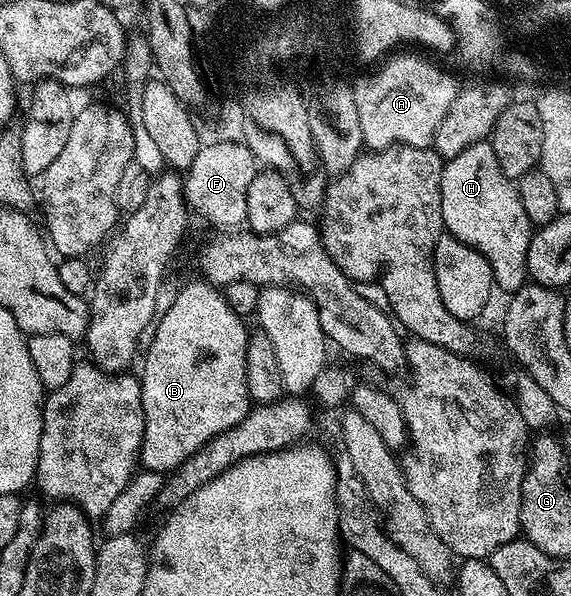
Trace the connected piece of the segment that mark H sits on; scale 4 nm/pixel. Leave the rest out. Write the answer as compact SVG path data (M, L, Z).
M482 141L471 145L467 149L463 149L463 153L459 153L454 159L448 160L441 168L441 216L445 222L445 231L455 236L459 241L463 241L467 245L471 245L481 256L487 261L487 265L491 265L491 273L493 274L493 282L498 288L501 287L505 293L518 291L519 288L525 286L527 276L527 245L529 244L529 236L531 234L531 224L527 213L523 213L523 201L519 201L519 193L515 186L514 180L507 178L503 173L503 169L499 169L499 161L495 161L495 149L492 142Z

